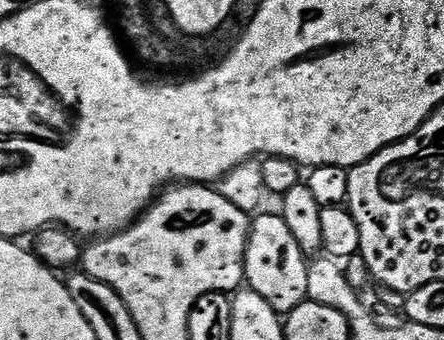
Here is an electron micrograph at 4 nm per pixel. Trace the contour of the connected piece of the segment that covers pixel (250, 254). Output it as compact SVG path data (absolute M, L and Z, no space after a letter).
M262 211L251 220L250 238L246 248L246 280L245 284L256 295L260 295L278 314L285 315L292 312L300 303L308 300L308 257L300 251L300 243L296 243L292 231L288 231L288 223L277 212Z

